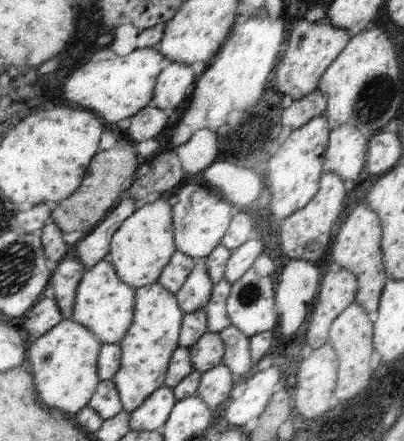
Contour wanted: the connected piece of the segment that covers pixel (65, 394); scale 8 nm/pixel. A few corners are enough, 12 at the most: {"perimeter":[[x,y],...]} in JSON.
{"perimeter":[[63,319],[29,347],[40,399],[75,416],[101,379],[103,342]]}

